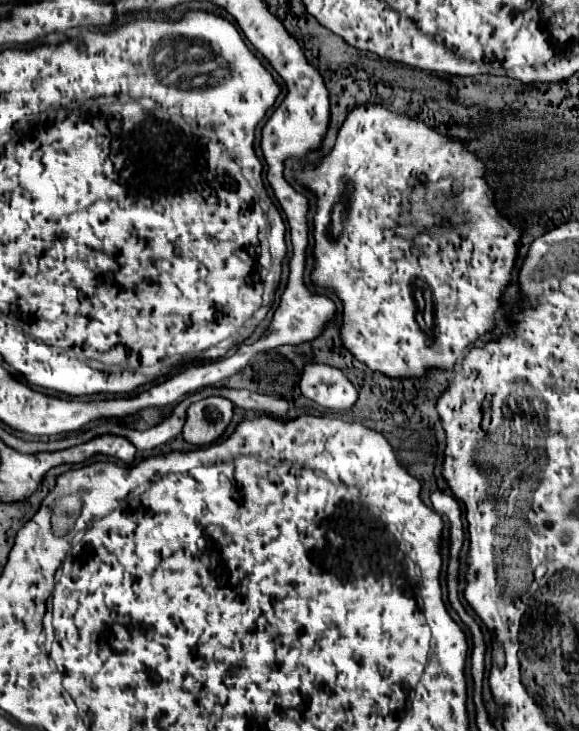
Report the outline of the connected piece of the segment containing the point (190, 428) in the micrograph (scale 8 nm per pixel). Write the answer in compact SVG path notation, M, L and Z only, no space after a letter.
M209 396L187 410L183 438L193 446L209 446L217 442L233 418L233 404L227 398Z

